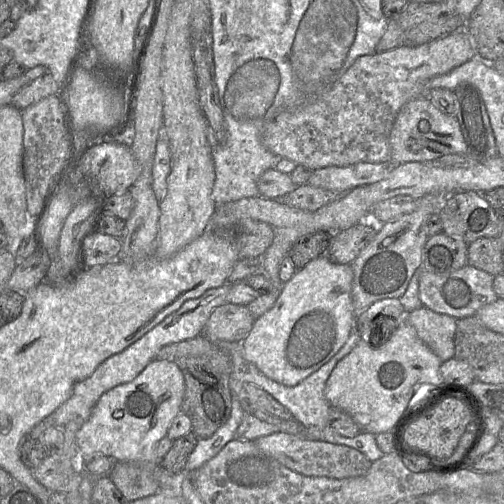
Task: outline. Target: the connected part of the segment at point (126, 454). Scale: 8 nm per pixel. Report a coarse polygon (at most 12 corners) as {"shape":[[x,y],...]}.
{"shape":[[154,359],[105,392],[77,432],[87,458],[151,463],[159,491],[182,496],[158,442],[181,413],[176,362]]}

